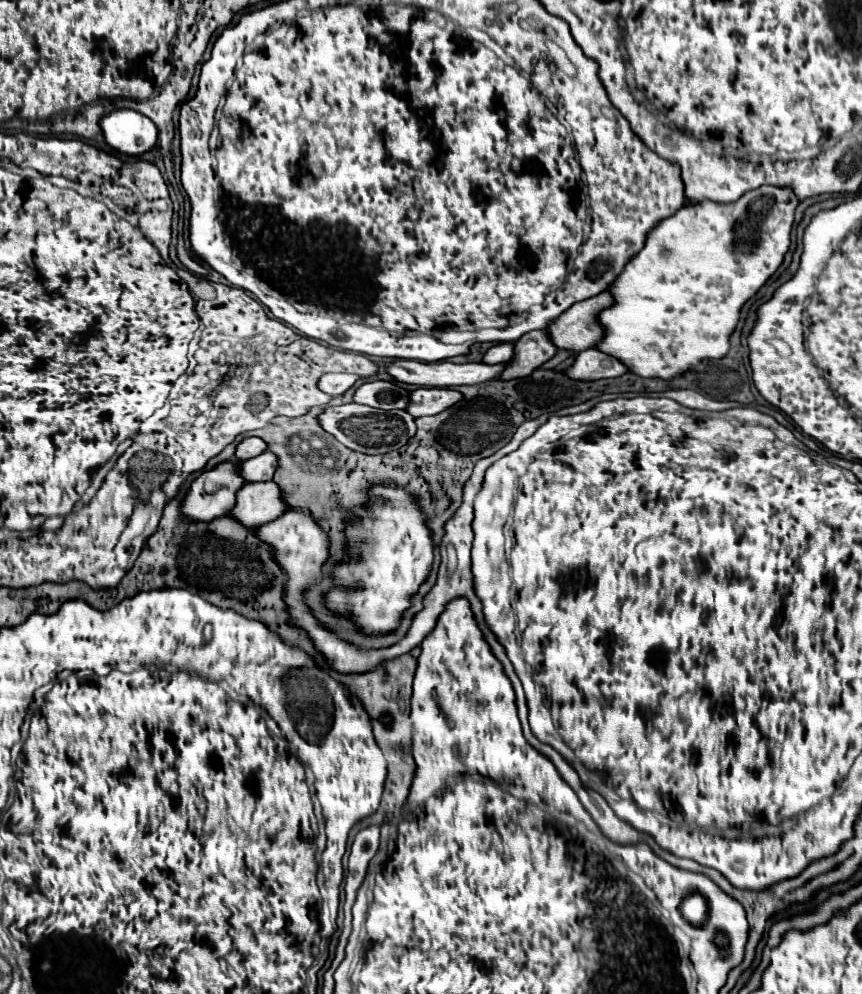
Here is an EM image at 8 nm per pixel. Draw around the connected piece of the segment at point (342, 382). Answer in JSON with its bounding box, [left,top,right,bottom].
[318,374,358,396]

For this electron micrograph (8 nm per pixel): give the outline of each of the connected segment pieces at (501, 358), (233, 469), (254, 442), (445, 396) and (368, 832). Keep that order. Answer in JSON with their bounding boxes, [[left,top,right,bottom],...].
[[482,342,514,364],[180,462,242,522],[236,438,266,460],[406,388,462,418],[332,826,380,970]]

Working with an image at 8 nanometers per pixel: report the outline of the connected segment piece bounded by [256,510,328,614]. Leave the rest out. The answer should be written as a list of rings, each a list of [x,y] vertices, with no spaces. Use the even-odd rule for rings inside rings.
[[[290,510],[282,514],[280,518],[260,526],[256,536],[272,546],[272,558],[276,558],[276,562],[280,562],[288,574],[288,586],[284,586],[284,602],[288,604],[288,614],[294,614],[292,606],[302,602],[302,592],[320,580],[322,564],[328,558],[328,538],[306,510]]]

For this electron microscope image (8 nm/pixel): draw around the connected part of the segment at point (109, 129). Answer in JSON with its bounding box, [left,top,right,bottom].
[100,110,158,156]

